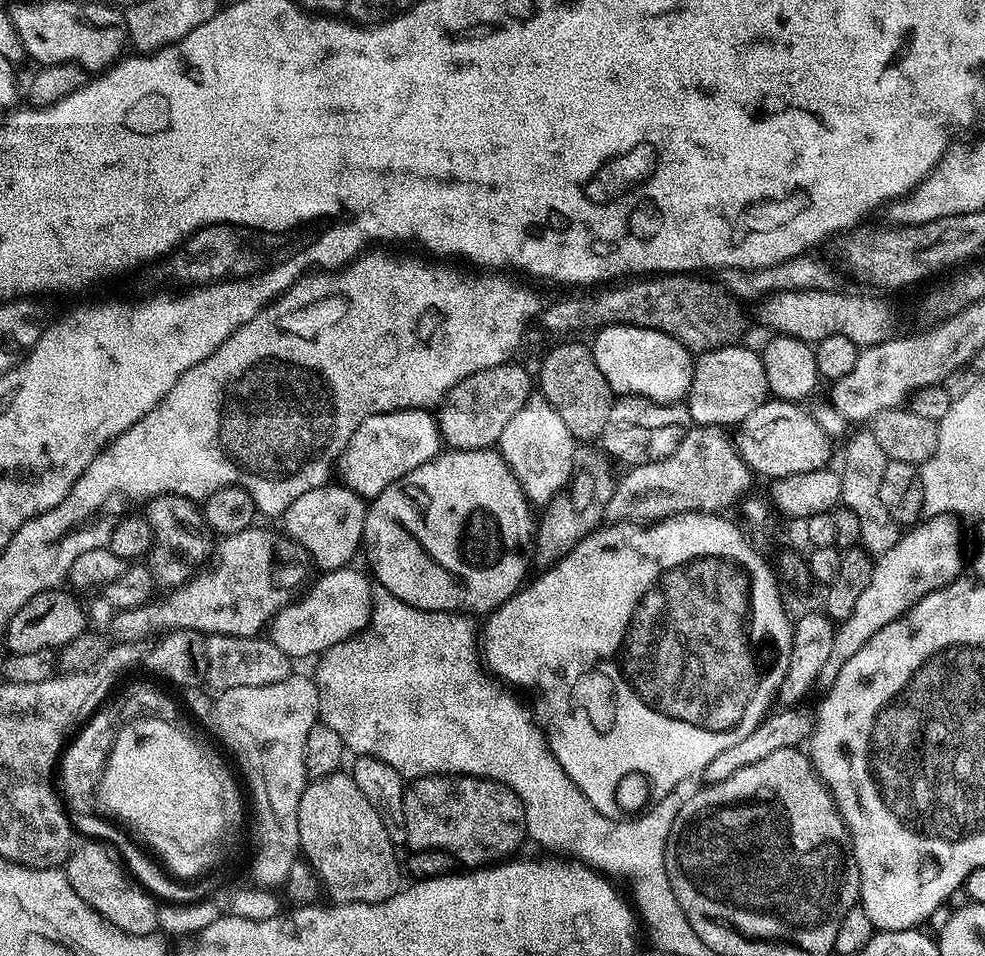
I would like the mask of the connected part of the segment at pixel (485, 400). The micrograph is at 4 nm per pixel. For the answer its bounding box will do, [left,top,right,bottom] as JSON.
[438,362,534,450]

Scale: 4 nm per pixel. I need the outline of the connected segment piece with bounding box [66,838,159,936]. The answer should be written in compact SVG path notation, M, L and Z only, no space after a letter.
M88 838L85 844L77 843L68 855L66 879L68 887L82 902L86 902L94 911L108 920L118 930L131 936L151 936L157 931L159 914L158 904L139 883L136 884L124 873L125 865L119 856L103 840Z

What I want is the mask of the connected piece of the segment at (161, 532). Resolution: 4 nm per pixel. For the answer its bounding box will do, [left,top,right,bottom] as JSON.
[146,496,210,584]

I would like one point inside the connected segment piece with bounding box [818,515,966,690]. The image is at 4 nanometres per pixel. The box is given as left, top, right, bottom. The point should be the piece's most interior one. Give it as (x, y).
(927, 557)

